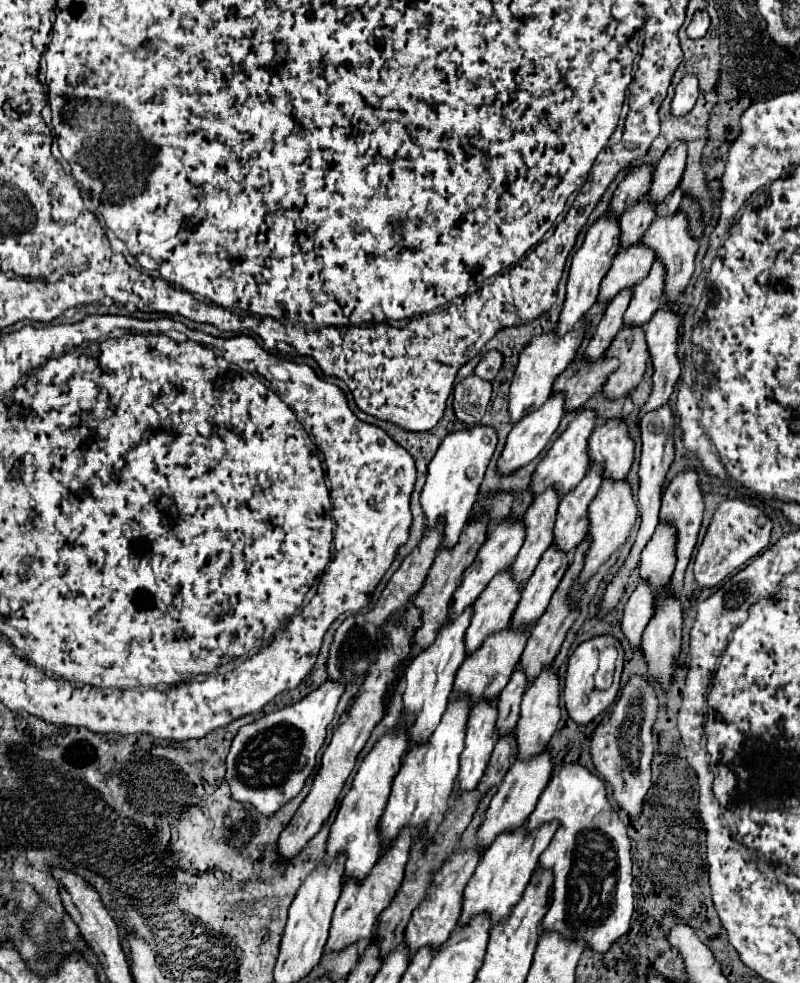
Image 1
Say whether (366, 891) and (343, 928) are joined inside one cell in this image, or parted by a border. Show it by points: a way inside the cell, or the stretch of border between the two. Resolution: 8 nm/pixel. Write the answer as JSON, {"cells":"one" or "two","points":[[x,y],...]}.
{"cells":"one","points":[[359,908]]}

